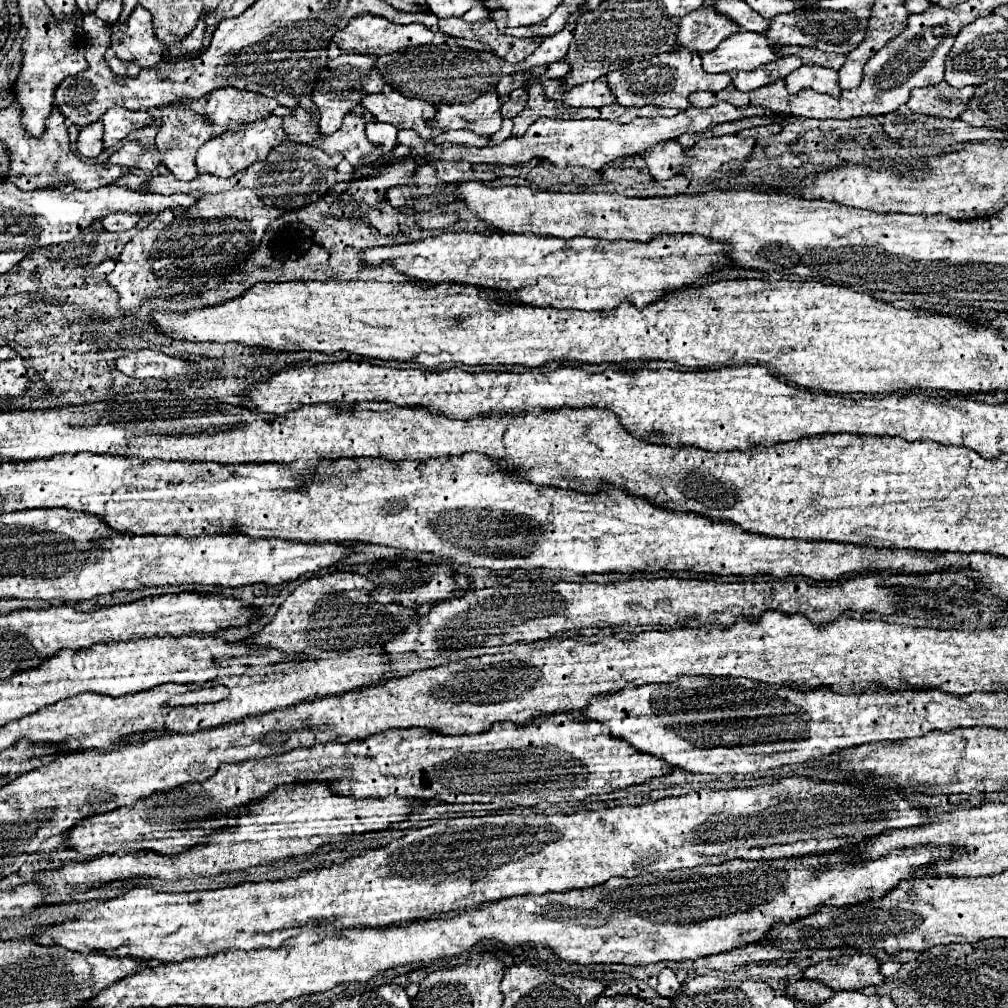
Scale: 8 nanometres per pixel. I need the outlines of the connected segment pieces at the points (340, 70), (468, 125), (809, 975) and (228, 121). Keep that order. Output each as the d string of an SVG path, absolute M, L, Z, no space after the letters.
M342 52L338 58L334 58L330 62L332 64L326 70L322 70L322 74L316 82L316 88L312 92L312 102L316 104L316 108L320 112L320 124L318 126L320 126L322 134L336 132L342 124L342 118L356 104L360 104L362 94L376 94L376 92L382 92L382 88L384 88L384 80L374 70L374 58L372 56Z
M488 92L468 104L442 104L436 108L436 116L428 120L428 126L444 132L462 128L478 136L492 136L494 132L500 130L502 124L500 106L506 100L508 96Z
M870 954L840 956L826 960L804 970L804 980L820 980L834 992L838 990L860 990L866 986L878 986L884 976L878 972L878 962Z
M220 88L208 94L204 118L222 128L236 128L238 124L246 124L270 116L276 106L278 102L274 98L256 92Z

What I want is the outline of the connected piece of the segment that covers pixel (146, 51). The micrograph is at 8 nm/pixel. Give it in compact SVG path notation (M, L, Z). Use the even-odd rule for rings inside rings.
M136 6L128 20L124 24L112 24L110 32L110 48L120 60L136 60L146 68L152 68L162 60L164 44L160 44L160 40L156 40L152 32L152 14L148 10Z

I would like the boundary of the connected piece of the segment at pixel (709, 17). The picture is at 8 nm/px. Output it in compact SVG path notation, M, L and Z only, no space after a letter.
M698 8L680 20L680 28L676 34L678 48L692 48L692 52L704 54L712 52L726 36L732 36L740 30L732 20L720 16L712 8Z

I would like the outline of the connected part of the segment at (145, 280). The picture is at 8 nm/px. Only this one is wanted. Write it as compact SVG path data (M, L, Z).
M248 188L202 196L190 208L162 210L124 246L114 272L106 276L108 286L120 296L118 306L122 316L134 316L140 310L140 302L148 300L152 292L176 296L176 292L206 292L208 288L216 288L228 272L236 272L244 264L260 246L268 224L282 214L282 208L264 204Z

